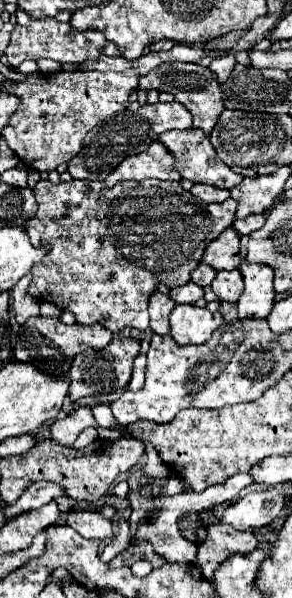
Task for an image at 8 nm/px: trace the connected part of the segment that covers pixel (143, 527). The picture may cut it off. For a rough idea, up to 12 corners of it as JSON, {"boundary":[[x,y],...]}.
{"boundary":[[239,473],[173,497],[143,497],[131,474],[131,545],[149,541],[165,561],[193,561],[179,515],[207,511],[253,483]]}

